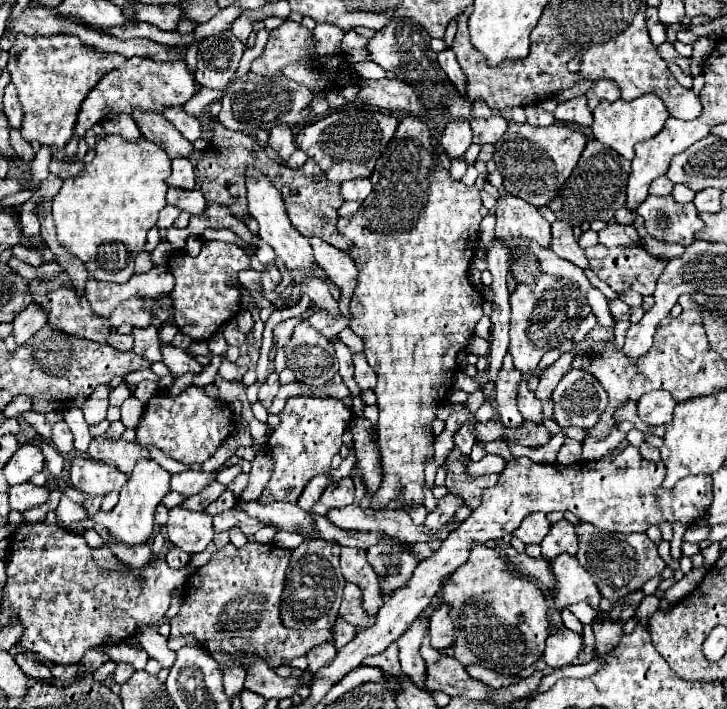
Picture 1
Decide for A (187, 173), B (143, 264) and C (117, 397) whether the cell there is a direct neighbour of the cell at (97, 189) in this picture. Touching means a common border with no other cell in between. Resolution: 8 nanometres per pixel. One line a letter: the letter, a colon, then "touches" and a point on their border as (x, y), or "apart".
A: touches (169, 175)
B: touches (135, 260)
C: apart

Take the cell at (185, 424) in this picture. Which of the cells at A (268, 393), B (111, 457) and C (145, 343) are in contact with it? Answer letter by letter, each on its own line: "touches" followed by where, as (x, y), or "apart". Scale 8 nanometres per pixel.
A: apart
B: touches (140, 444)
C: apart

